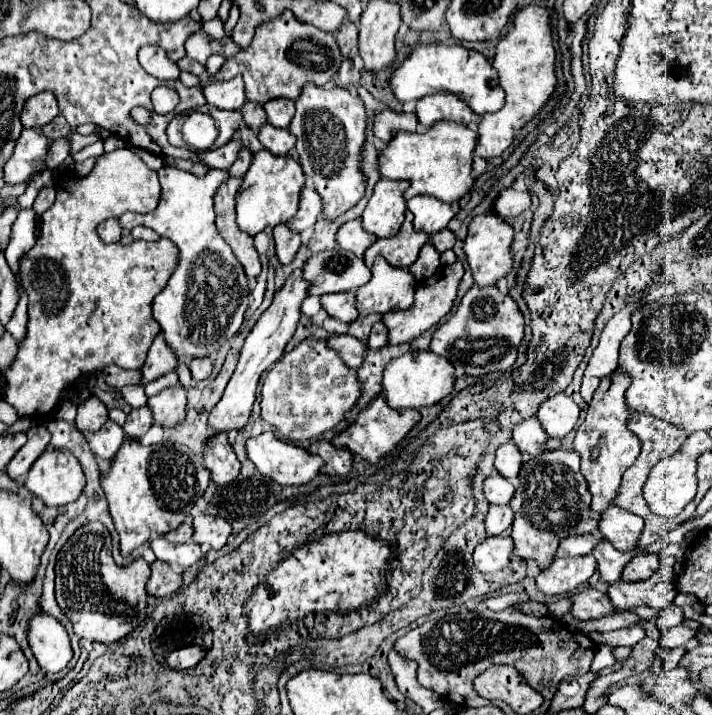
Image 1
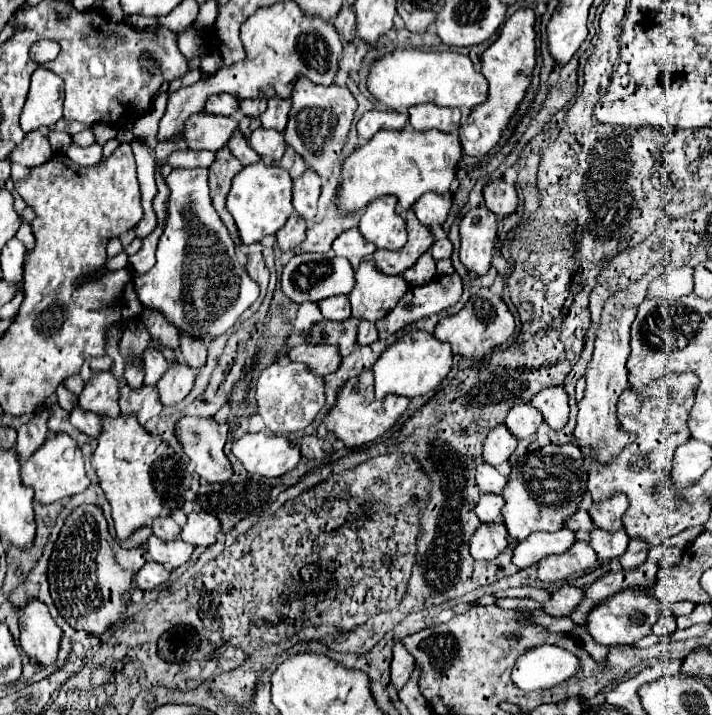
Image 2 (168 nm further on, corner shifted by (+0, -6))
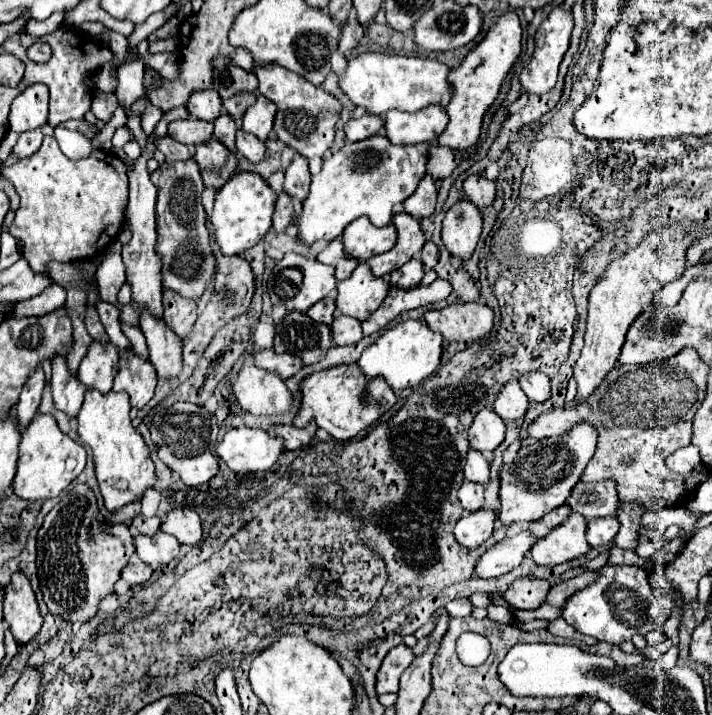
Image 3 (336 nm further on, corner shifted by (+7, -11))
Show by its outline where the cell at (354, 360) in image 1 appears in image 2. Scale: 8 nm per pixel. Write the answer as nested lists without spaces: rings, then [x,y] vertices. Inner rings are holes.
[[[300,345],[288,351],[290,361],[304,363],[310,371],[316,371],[316,375],[328,375],[338,369],[340,365],[340,353],[332,345]]]

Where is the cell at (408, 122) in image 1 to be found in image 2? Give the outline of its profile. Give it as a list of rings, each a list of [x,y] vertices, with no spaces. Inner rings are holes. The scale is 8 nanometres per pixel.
[[[366,111],[362,115],[362,119],[356,123],[356,129],[358,129],[358,137],[368,141],[380,129],[404,129],[406,123],[408,123],[406,113],[398,113],[398,111]]]

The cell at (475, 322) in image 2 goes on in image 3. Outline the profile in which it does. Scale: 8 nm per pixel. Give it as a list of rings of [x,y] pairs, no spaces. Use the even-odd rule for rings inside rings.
[[[467,302],[429,310],[425,312],[425,320],[429,328],[443,334],[447,342],[475,342],[491,334],[495,312],[483,302]]]

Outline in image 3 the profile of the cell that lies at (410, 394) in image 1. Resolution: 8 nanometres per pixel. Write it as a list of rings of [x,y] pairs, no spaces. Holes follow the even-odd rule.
[[[405,320],[395,328],[389,328],[383,336],[377,338],[375,344],[365,348],[357,364],[361,366],[369,382],[375,380],[375,376],[381,376],[399,396],[405,388],[415,388],[417,384],[421,384],[423,380],[431,378],[437,372],[441,362],[441,344],[443,344],[443,336],[431,332],[431,328],[425,322]]]

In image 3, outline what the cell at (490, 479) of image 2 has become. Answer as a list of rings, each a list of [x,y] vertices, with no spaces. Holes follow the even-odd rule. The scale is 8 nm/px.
[[[469,450],[467,464],[465,464],[463,472],[465,472],[465,480],[469,480],[469,482],[477,482],[477,484],[489,482],[489,464],[481,452]]]

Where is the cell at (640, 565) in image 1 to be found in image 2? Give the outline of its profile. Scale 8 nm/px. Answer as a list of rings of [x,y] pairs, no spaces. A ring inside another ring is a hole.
[[[630,539],[628,543],[628,551],[624,555],[620,555],[620,563],[624,569],[634,569],[640,563],[646,561],[648,557],[648,543],[644,543],[644,539]]]

